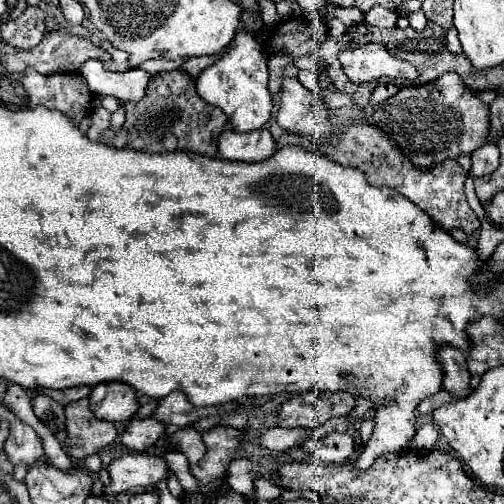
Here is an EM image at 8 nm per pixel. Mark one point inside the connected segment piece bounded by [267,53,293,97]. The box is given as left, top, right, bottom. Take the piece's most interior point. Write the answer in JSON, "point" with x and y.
{"point":[276,63]}

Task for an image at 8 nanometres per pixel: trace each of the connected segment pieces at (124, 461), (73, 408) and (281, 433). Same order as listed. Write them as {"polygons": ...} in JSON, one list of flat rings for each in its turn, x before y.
{"polygons":[[[133,452,125,454,111,462,109,476,111,484,103,488,107,500,117,500,123,492,155,486,161,480,169,478,169,466,163,456]],[[87,398,65,406,65,424,67,424,65,452,75,460,83,460,111,446,119,434,115,424,97,420,93,416]],[[269,428,269,430,263,430,259,434,259,446,261,448,267,448,271,452,285,452,287,448,295,446,305,434,309,432,309,428,301,428,297,432,289,432,289,428]]]}

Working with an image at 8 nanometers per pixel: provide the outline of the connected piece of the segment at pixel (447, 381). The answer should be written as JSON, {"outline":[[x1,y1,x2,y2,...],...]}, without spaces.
{"outline":[[441,344,437,348,437,362,441,364,441,370,443,370,443,388,453,398,469,396,471,374,465,364,465,354,455,346]]}

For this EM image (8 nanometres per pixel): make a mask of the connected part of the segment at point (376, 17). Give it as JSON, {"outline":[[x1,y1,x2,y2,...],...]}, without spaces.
{"outline":[[373,6,367,14,365,14,365,22,371,24,371,26,377,26,377,28,395,28,397,24,397,12,393,10,387,10,383,6]]}

